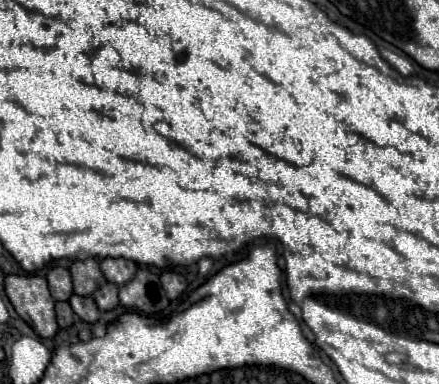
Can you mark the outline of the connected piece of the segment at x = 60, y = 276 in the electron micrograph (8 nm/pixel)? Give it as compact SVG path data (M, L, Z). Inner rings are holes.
M53 268L49 274L47 274L47 284L49 284L49 290L51 290L51 296L53 300L61 300L61 302L67 302L73 294L73 284L71 284L71 276L69 276L69 270L65 268Z

